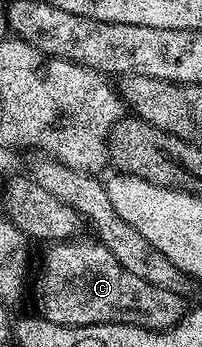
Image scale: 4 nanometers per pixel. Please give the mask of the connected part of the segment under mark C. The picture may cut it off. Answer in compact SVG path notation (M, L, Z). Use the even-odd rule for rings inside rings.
M62 240L52 242L46 247L48 249L43 254L43 259L39 262L39 279L35 282L35 302L39 305L38 313L42 317L53 320L53 324L61 324L62 326L96 326L97 324L105 324L112 322L113 324L129 324L130 326L140 326L146 330L168 330L171 326L183 319L185 313L185 300L183 294L174 294L165 288L157 288L157 284L148 284L146 280L137 280L137 276L133 276L133 272L125 272L125 268L121 268L121 264L117 264L117 259L113 256L113 252L109 252L109 248L102 246L98 240L90 240L91 242L79 242L80 240Z

